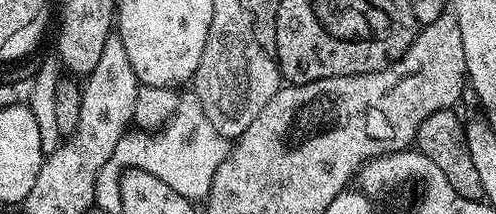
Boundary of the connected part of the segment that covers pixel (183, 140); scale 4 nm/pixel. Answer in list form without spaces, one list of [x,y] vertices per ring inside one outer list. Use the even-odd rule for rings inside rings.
[[[187,92],[180,95],[176,112],[163,127],[155,131],[135,128],[123,134],[108,162],[115,164],[115,173],[119,176],[130,169],[149,172],[183,195],[197,186],[197,168],[203,156],[207,156],[207,152],[215,152],[213,144],[224,139],[205,116],[200,98],[193,92]]]

